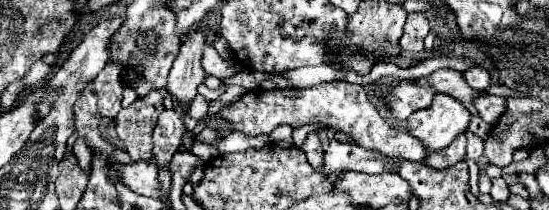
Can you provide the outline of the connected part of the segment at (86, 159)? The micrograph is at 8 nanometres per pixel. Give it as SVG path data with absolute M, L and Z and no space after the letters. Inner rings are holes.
M78 138L73 146L73 154L78 158L78 164L84 170L91 170L93 152L84 138Z

